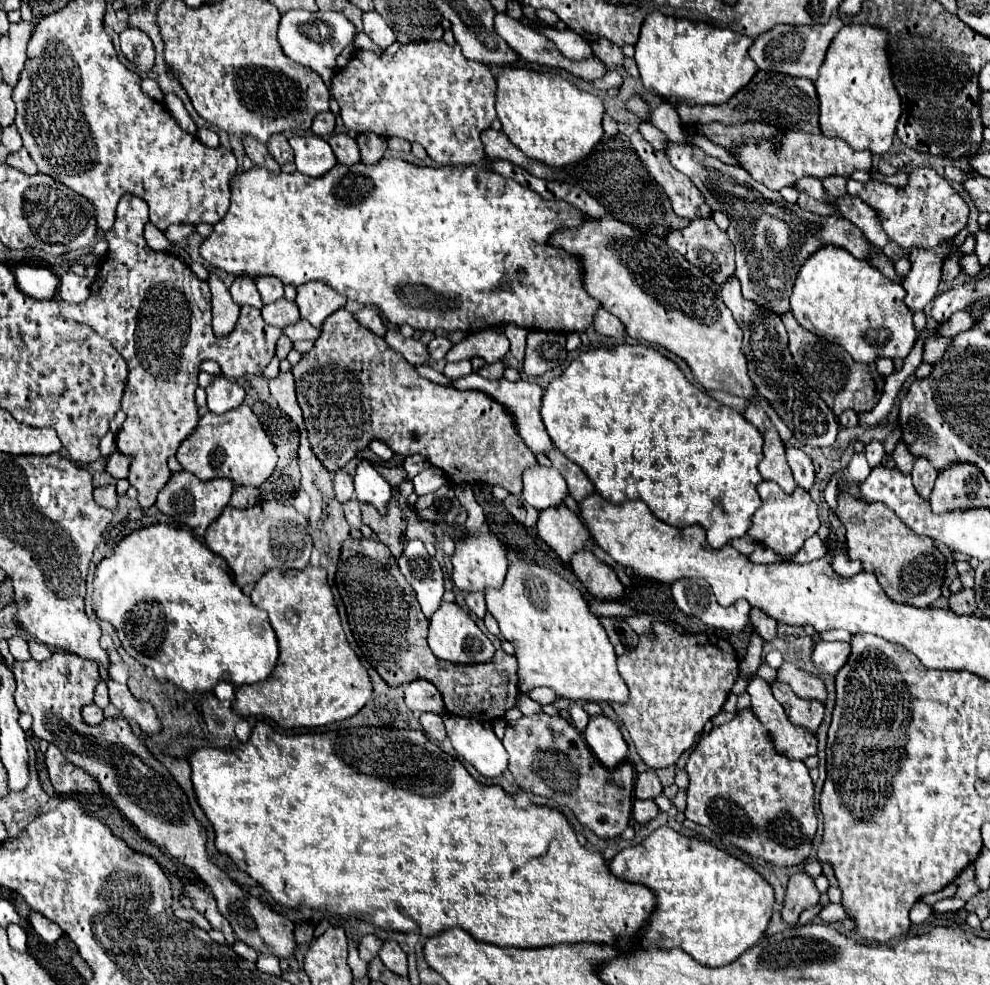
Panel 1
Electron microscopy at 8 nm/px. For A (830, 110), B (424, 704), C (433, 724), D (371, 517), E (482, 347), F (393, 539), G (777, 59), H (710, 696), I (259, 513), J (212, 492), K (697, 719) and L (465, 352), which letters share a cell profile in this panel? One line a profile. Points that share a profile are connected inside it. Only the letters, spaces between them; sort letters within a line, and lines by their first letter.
A
B
C
D F
E L
G
H K
I
J

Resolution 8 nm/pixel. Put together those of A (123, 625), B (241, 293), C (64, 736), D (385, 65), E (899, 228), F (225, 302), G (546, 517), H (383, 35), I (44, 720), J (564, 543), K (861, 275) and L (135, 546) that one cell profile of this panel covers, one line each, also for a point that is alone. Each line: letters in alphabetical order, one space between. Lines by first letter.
A L
B
C I
D
E
F
G J
H
K

